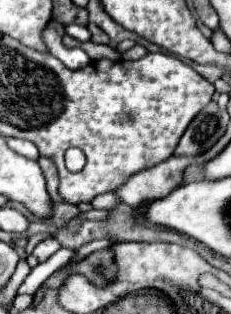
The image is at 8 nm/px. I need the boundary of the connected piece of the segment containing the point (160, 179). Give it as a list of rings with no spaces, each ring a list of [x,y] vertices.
[[[209,151],[197,155],[197,157],[169,157],[149,169],[143,169],[139,173],[133,173],[123,185],[119,185],[113,193],[127,203],[129,207],[143,205],[145,201],[157,201],[161,197],[167,197],[171,191],[177,189],[177,181],[181,181],[181,173],[191,163],[205,163]]]

